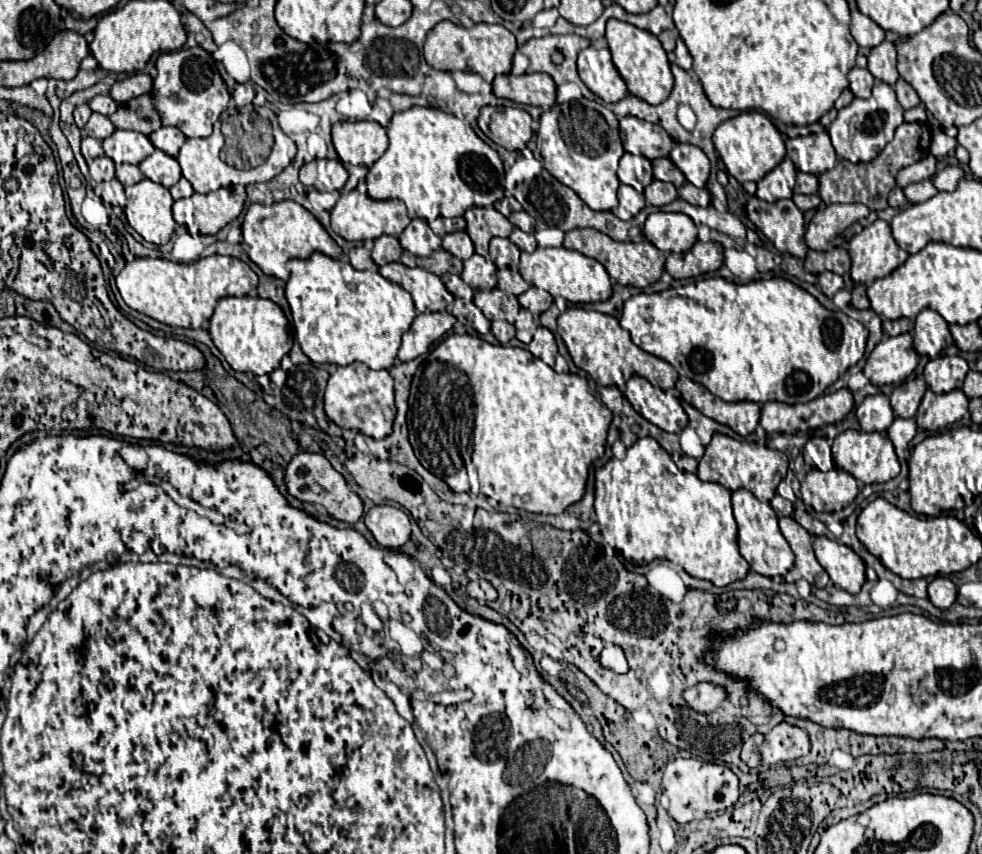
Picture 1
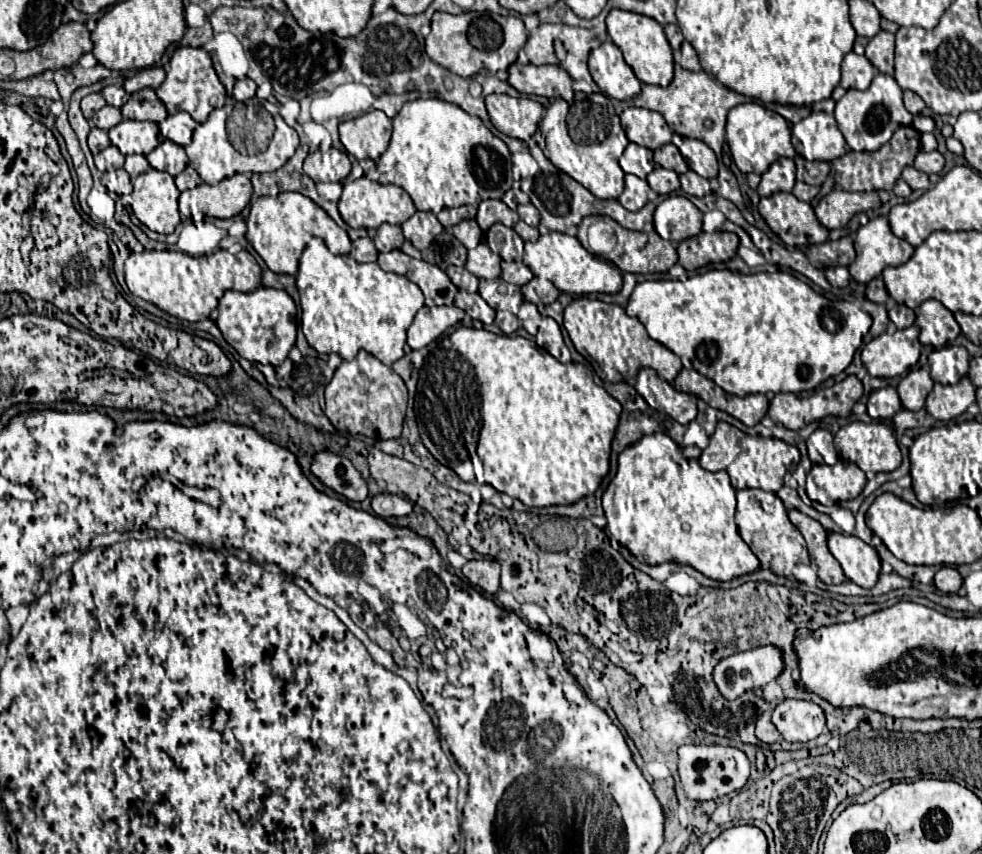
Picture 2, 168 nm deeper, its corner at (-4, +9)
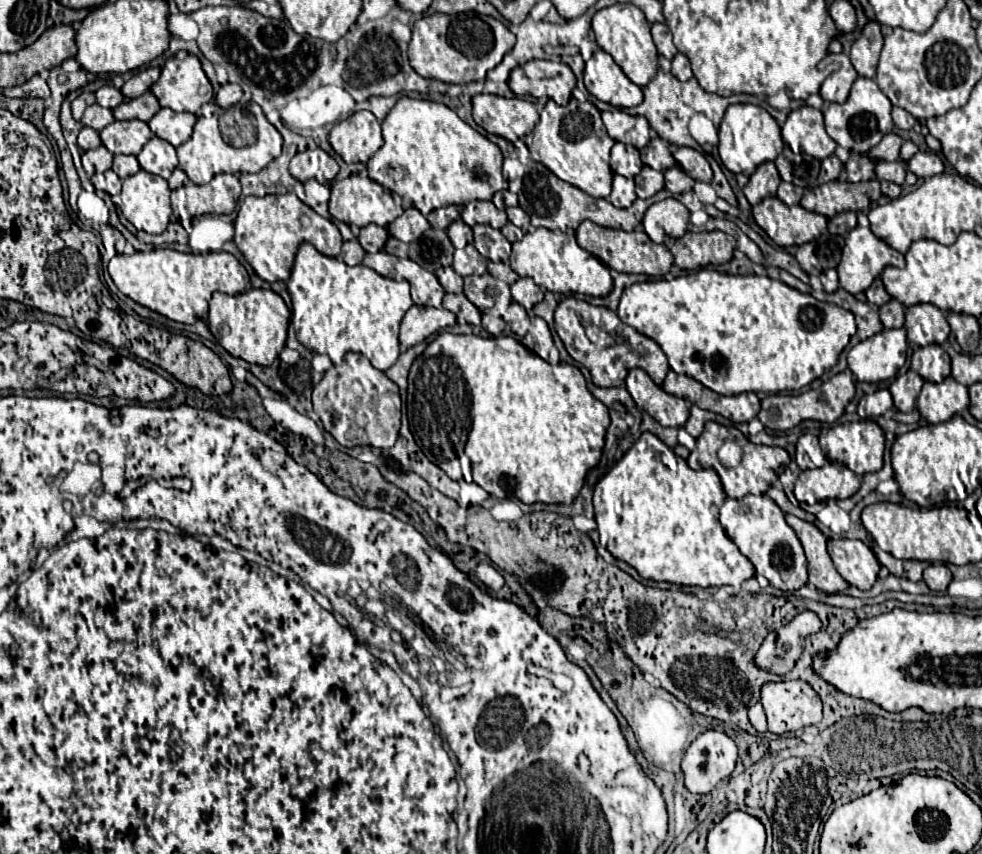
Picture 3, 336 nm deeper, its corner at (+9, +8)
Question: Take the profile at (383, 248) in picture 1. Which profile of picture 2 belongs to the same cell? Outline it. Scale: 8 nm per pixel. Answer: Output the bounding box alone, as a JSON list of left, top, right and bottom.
[373,224,405,252]

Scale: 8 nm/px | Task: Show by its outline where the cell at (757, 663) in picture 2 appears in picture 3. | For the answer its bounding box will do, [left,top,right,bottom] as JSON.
[756,611,822,675]

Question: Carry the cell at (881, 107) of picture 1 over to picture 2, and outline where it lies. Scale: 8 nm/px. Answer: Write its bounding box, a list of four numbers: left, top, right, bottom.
[835,74,911,152]

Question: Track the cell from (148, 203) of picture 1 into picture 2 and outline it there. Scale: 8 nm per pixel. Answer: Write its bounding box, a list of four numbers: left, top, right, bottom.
[133,170,179,234]

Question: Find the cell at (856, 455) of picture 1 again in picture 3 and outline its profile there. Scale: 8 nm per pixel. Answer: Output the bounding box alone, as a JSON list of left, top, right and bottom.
[819,419,886,475]

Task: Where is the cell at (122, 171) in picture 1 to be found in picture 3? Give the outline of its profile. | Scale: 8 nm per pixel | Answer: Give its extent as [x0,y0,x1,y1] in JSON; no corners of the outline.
[112,155,140,179]

